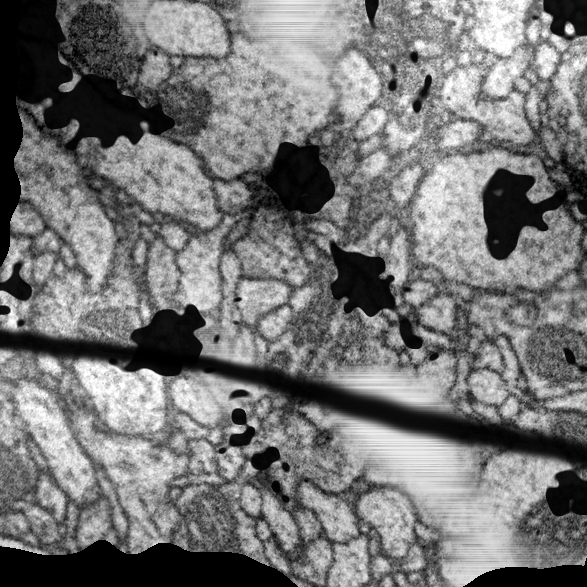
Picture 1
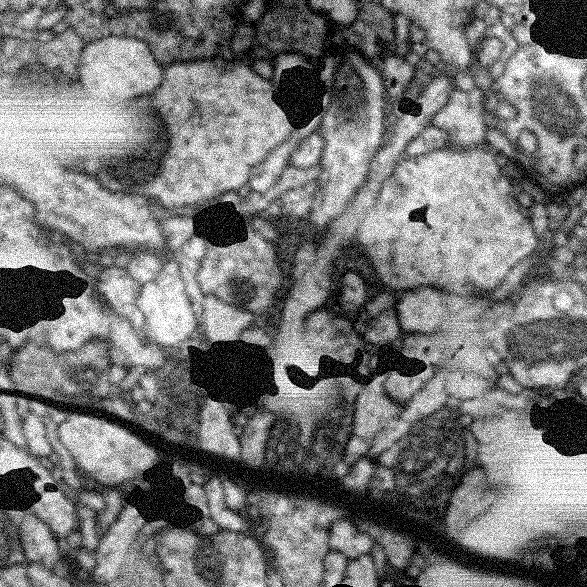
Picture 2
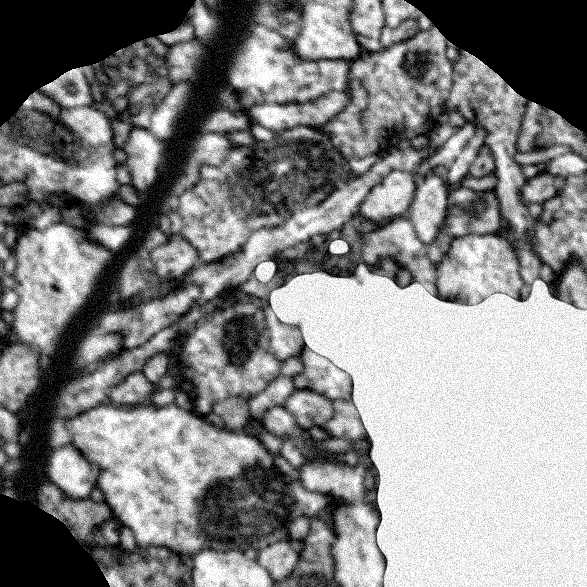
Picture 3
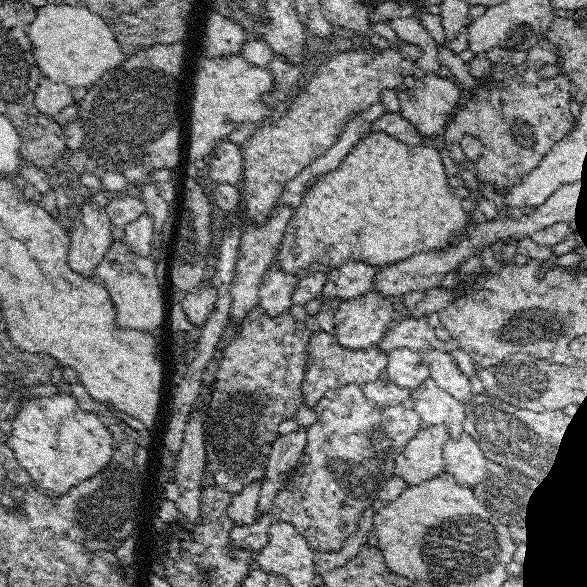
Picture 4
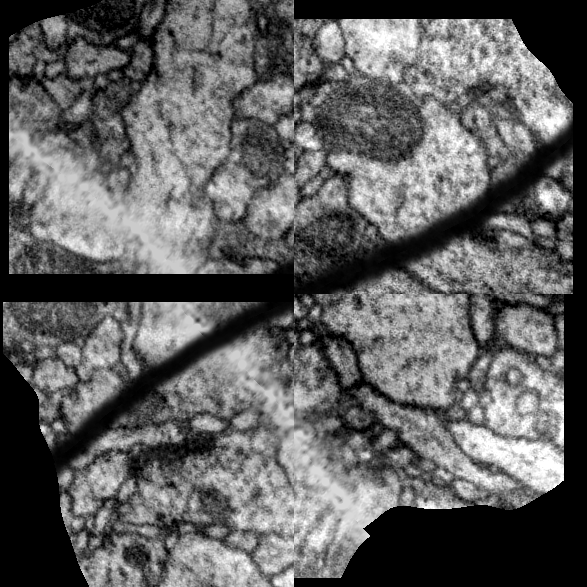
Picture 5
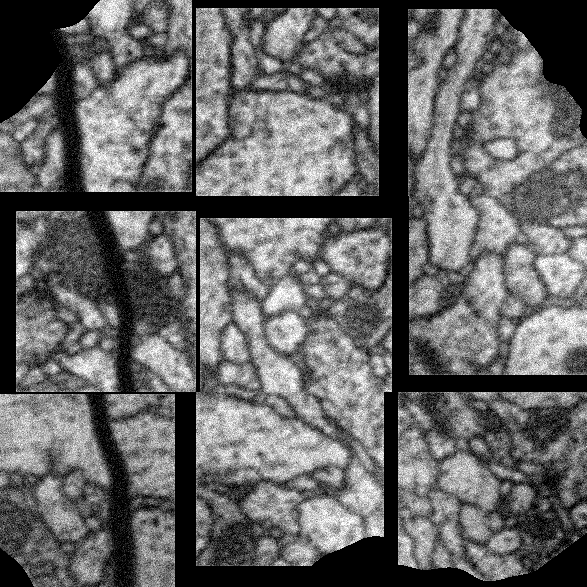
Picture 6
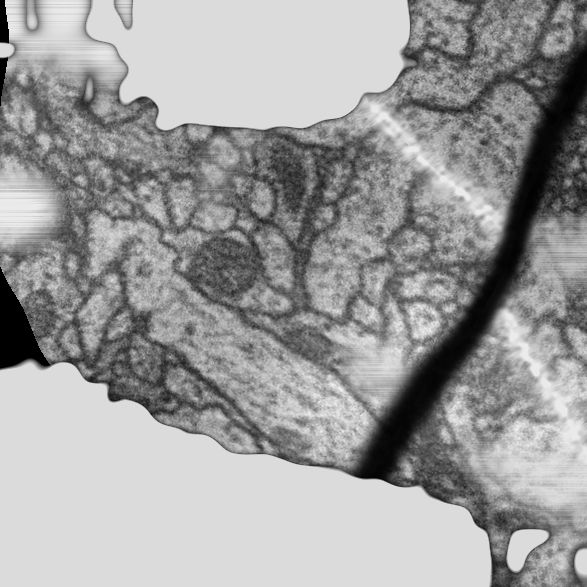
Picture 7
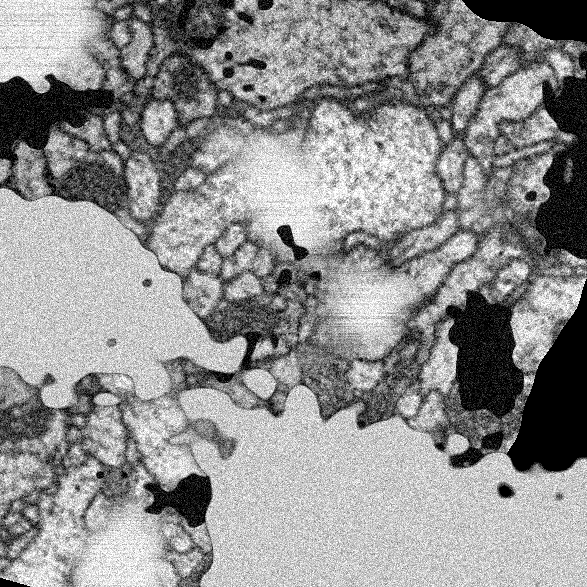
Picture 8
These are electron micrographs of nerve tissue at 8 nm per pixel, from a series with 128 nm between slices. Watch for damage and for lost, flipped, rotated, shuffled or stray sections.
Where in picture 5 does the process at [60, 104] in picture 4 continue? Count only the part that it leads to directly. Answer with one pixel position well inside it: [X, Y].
[329, 47]

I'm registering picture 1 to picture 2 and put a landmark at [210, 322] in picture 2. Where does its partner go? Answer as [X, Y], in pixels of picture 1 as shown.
[241, 292]

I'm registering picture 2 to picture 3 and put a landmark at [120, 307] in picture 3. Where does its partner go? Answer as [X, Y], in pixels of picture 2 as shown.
[351, 228]

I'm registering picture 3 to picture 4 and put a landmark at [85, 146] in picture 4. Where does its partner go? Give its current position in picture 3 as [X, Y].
[289, 509]

